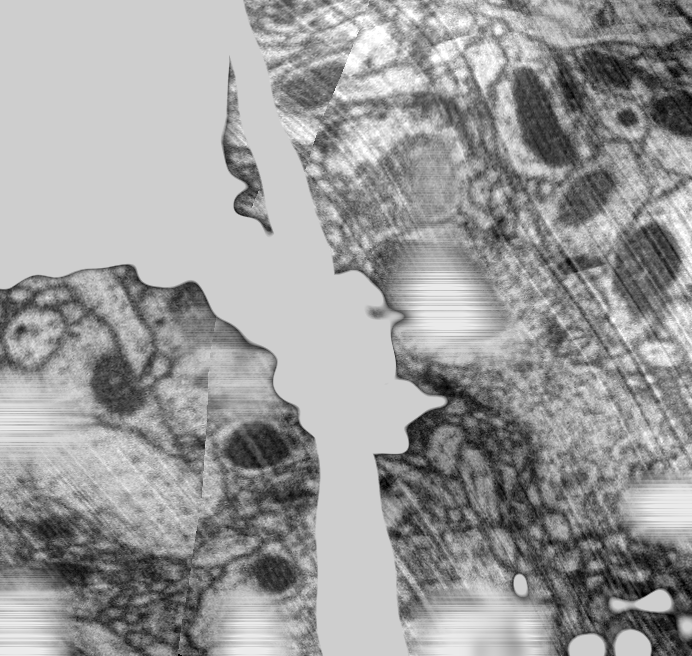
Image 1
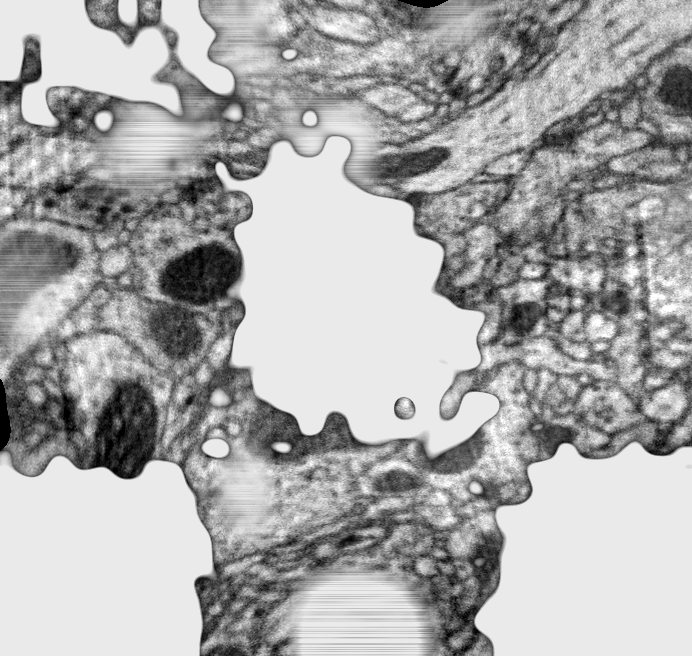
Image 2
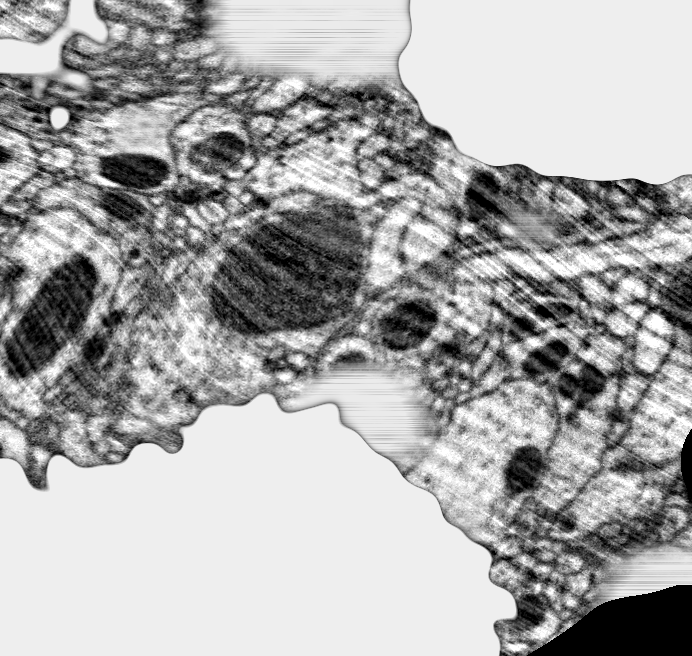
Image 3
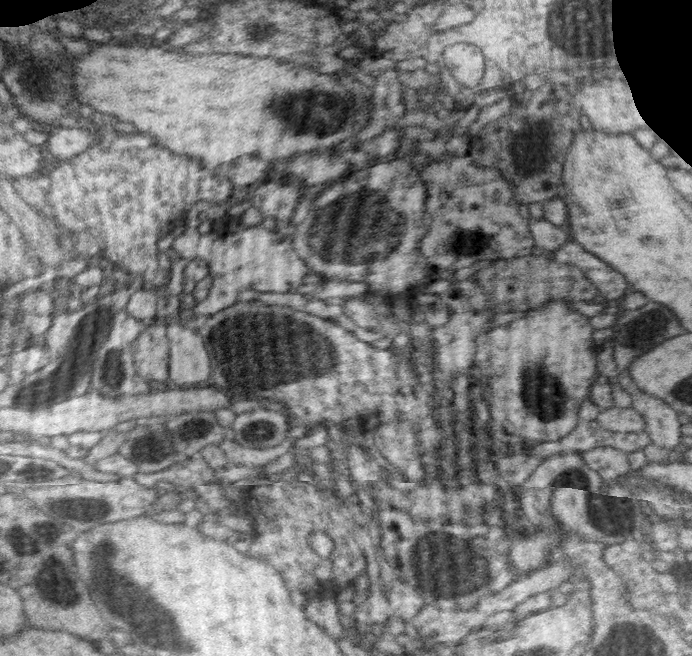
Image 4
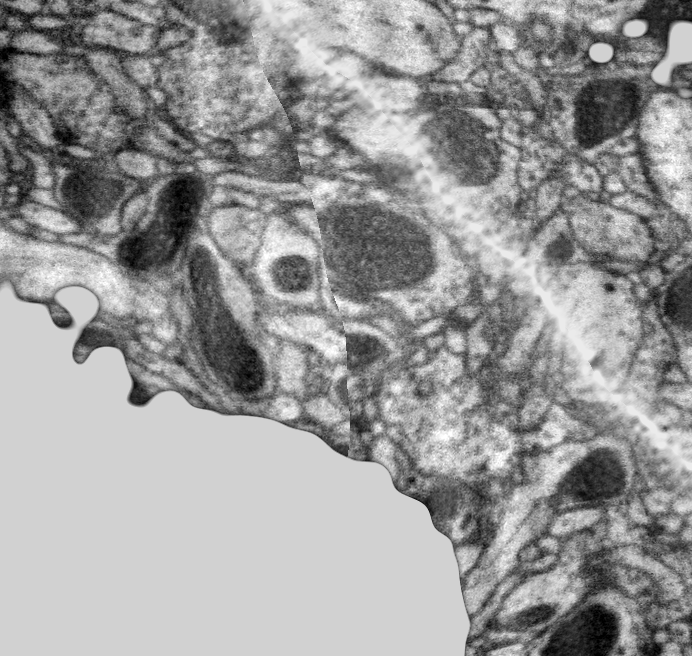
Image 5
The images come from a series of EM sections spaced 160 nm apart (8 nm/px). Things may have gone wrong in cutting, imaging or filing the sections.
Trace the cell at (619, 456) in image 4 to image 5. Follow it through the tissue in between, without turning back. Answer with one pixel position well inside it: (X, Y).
(590, 322)

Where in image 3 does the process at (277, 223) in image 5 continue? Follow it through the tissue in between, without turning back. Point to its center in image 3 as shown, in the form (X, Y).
(384, 270)

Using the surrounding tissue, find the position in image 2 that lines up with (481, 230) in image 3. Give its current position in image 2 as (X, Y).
(510, 366)

